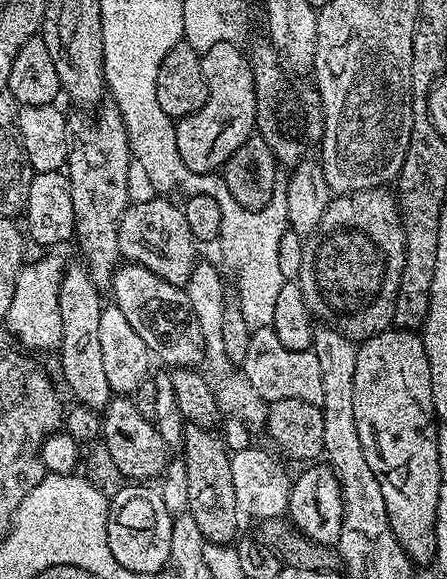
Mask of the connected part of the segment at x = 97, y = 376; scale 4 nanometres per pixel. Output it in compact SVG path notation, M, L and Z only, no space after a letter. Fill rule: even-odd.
M66 264L59 283L59 314L62 320L62 339L59 346L61 353L61 373L65 376L65 385L77 396L76 400L82 405L98 411L104 410L106 403L114 396L110 383L107 381L106 369L103 367L102 344L99 343L99 319L103 308L102 294L92 282L84 264Z

